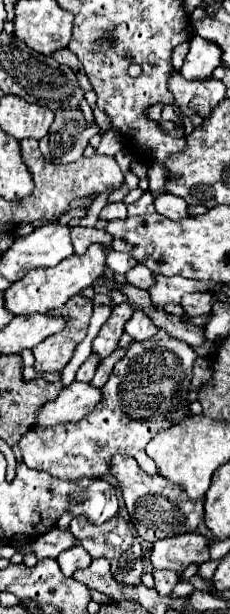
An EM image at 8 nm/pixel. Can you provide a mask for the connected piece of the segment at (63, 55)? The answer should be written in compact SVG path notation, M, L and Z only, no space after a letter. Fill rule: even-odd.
M63 48L63 50L59 50L59 52L55 52L53 54L53 58L59 62L59 64L67 64L73 72L75 72L75 76L77 76L77 80L81 82L81 86L83 86L83 90L85 92L89 92L89 90L93 90L93 86L91 86L91 82L89 82L89 78L85 76L85 70L83 70L83 66L81 66L81 62L77 60L77 56L73 54L73 52L69 52L67 48Z

